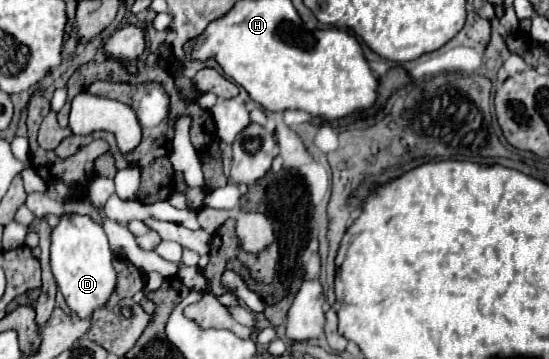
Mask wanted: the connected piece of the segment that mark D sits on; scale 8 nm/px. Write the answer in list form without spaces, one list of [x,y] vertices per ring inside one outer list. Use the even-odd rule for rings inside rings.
[[[62,216],[62,222],[52,232],[50,262],[58,288],[74,316],[90,318],[94,312],[106,308],[108,298],[116,290],[116,270],[112,260],[114,252],[100,224],[88,216]]]

